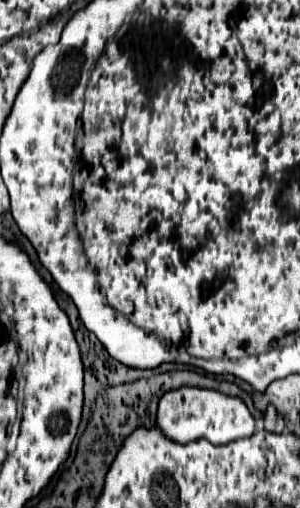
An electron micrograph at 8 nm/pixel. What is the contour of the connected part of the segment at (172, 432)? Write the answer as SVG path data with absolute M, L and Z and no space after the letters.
M180 387L168 391L160 399L154 427L162 431L170 441L180 445L198 439L208 439L212 445L226 445L240 437L250 437L256 429L254 417L238 397L228 397L218 391L200 389L200 387Z

